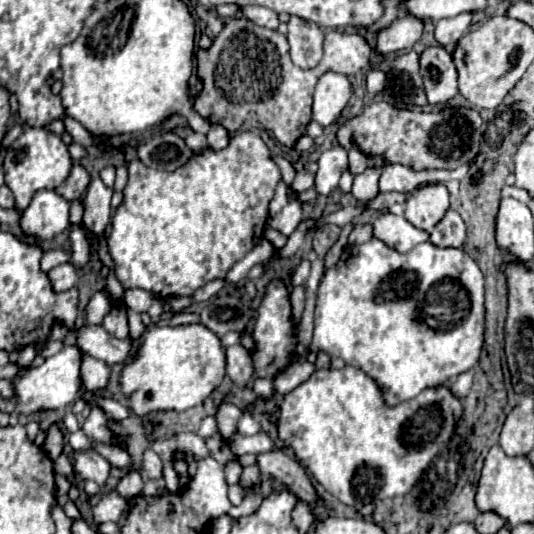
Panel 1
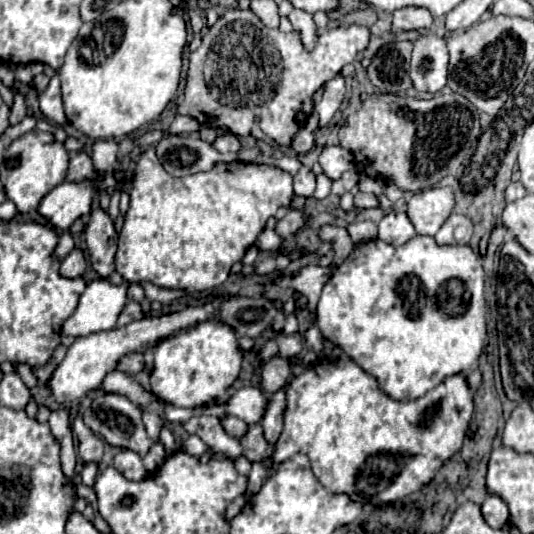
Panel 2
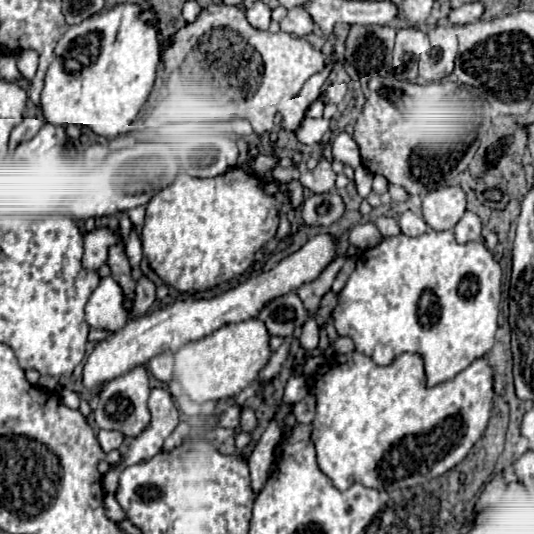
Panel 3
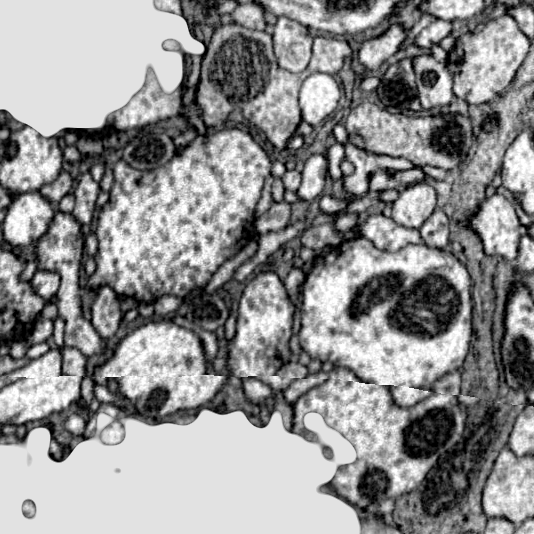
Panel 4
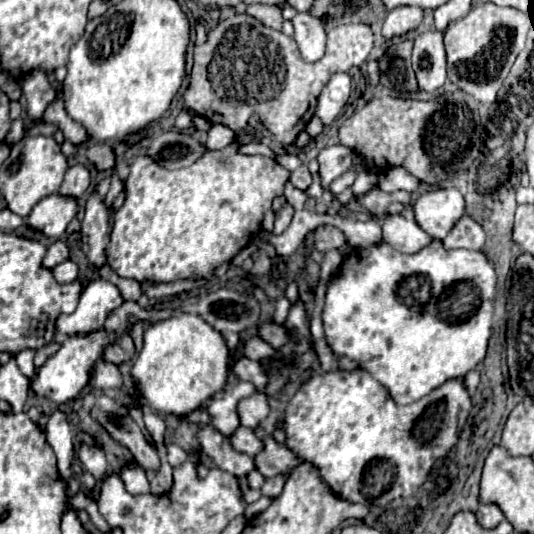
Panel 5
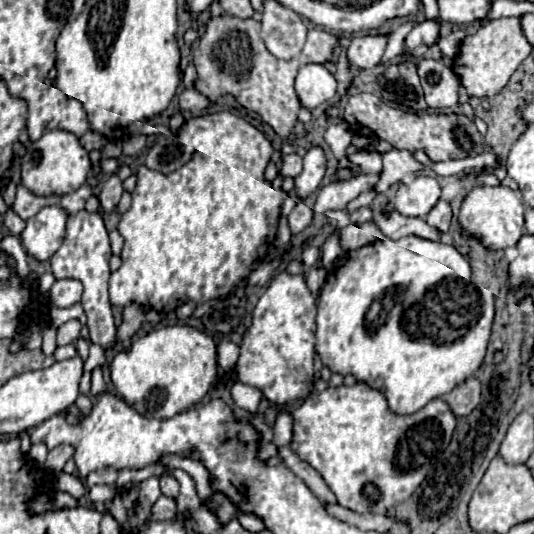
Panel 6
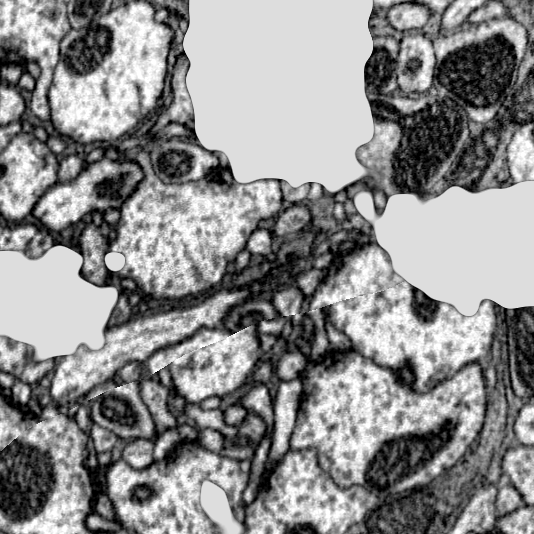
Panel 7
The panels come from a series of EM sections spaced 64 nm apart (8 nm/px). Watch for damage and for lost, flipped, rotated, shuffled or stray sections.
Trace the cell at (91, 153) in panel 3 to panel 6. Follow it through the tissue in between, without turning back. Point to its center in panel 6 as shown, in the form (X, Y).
(73, 202)

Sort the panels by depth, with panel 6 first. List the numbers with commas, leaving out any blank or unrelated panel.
6, 4, 1, 5, 2, 7, 3

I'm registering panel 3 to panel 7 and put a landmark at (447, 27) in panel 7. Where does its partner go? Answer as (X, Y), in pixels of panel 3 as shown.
(443, 25)

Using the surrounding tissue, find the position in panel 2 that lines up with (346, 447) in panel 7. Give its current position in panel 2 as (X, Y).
(336, 452)

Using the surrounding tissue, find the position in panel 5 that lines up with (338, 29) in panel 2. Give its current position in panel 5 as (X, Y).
(342, 29)

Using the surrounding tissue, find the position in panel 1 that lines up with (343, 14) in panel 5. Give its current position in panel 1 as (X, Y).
(339, 15)

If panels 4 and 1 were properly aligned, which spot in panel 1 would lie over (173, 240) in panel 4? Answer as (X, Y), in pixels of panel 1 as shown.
(184, 241)

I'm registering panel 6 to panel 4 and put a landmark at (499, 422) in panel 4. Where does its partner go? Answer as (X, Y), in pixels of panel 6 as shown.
(492, 428)

